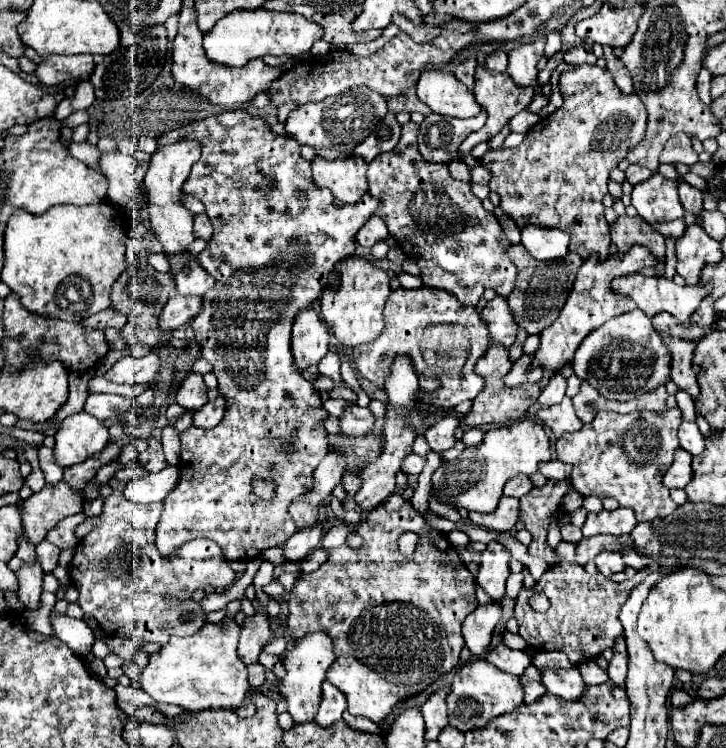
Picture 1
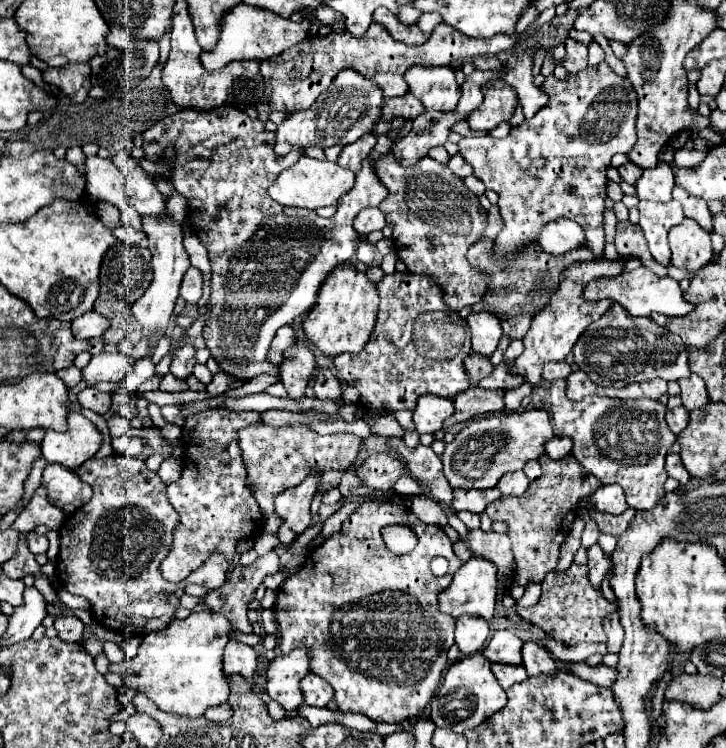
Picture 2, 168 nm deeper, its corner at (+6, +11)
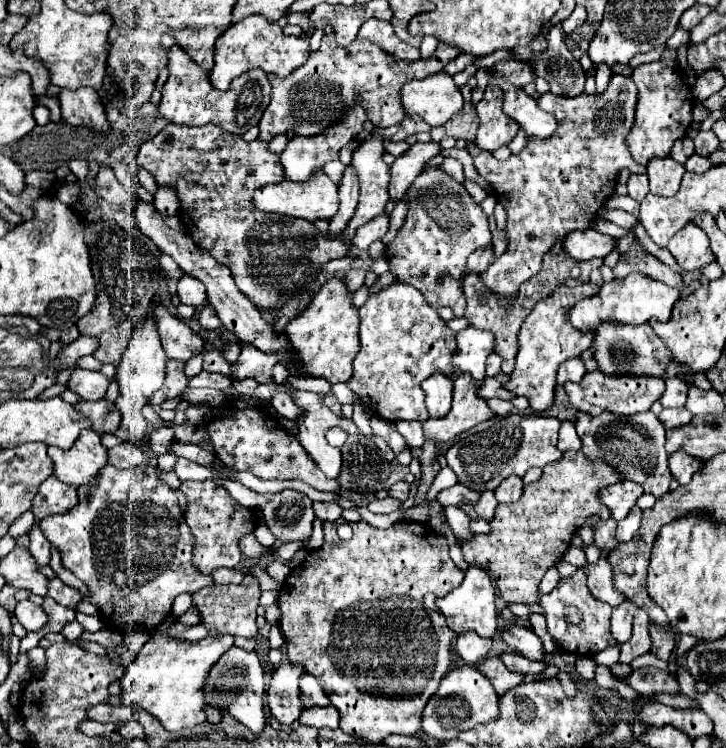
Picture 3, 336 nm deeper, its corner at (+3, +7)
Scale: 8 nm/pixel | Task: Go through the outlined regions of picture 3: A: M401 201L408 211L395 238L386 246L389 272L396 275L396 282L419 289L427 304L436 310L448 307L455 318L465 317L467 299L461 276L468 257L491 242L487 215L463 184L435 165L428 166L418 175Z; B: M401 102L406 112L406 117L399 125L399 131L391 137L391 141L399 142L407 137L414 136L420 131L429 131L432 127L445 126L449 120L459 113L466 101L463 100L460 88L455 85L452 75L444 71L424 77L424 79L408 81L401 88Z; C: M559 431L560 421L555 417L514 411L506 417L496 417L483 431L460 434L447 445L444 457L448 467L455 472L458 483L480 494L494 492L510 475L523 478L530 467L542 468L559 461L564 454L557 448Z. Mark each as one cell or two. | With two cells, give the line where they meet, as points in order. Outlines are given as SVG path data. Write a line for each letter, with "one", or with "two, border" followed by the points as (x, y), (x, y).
A: one
B: two, border (406, 116), (420, 116), (431, 127)
C: one

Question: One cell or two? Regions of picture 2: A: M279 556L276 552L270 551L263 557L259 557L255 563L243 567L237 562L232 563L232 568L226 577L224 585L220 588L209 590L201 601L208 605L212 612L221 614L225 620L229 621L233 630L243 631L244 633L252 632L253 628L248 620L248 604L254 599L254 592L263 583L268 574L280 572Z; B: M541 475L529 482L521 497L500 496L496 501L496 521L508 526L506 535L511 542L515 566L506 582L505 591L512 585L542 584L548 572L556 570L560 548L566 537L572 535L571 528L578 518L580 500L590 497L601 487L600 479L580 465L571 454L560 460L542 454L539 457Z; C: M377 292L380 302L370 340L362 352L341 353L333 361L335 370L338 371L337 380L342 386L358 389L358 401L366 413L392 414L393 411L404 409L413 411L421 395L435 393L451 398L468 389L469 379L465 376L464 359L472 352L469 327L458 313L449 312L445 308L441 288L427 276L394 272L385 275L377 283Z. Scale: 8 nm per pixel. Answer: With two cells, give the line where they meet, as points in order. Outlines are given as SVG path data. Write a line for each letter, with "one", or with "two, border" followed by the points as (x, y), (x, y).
A: one
B: one
C: one

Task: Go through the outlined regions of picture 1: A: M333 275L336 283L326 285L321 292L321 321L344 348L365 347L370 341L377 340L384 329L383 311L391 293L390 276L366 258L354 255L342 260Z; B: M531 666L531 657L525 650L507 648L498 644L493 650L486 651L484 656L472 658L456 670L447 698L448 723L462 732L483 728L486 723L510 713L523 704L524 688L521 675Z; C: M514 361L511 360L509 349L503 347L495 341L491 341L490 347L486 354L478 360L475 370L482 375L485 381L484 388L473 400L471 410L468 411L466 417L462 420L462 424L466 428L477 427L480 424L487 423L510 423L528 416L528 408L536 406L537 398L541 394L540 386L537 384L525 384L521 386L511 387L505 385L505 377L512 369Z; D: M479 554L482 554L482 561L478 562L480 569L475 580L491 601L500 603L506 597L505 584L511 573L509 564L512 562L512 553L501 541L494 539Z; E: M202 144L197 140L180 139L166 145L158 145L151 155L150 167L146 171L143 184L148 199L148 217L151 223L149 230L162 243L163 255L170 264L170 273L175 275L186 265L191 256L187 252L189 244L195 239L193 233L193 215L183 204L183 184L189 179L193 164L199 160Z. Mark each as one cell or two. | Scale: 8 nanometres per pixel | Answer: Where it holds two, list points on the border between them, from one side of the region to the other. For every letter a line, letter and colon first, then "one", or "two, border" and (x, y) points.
A: one
B: two, border (484, 656), (485, 659), (496, 667), (509, 673), (520, 675)
C: one
D: one
E: one

